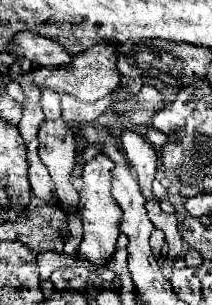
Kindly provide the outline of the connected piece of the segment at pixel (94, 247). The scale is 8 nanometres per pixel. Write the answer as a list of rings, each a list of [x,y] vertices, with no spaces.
[[[96,155],[92,161],[84,165],[84,175],[82,175],[82,189],[80,189],[80,203],[78,211],[84,223],[84,239],[80,243],[80,259],[88,259],[96,265],[96,269],[104,267],[104,263],[112,257],[116,239],[120,235],[120,207],[112,199],[112,181],[110,181],[110,171],[114,169],[112,161],[106,155]]]

